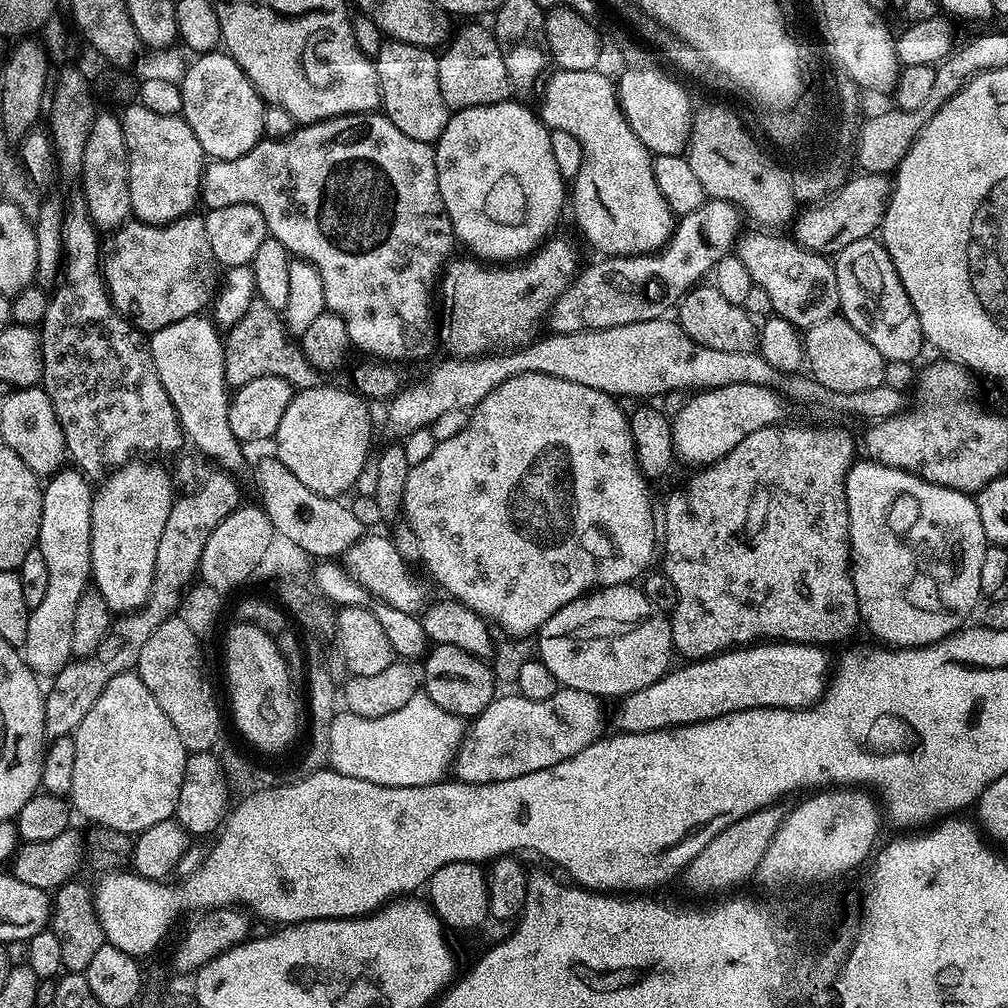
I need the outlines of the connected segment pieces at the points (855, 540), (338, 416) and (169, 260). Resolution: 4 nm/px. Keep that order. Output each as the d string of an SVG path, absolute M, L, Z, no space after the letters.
M860 458L853 463L850 471L848 471L848 477L846 478L846 506L848 507L848 544L852 548L852 581L854 582L854 590L856 591L856 597L858 598L858 606L860 607L860 618L863 627L868 627L878 639L881 640L881 645L891 646L893 649L897 648L926 648L929 644L936 644L940 640L944 640L947 636L953 635L965 627L969 623L968 615L977 608L982 600L982 593L980 591L980 583L982 582L982 554L986 554L986 550L990 547L986 534L982 530L982 518L978 516L978 506L975 499L969 493L959 492L953 488L947 488L946 486L938 486L934 482L926 482L921 476L916 475L914 472L907 472L901 468L895 468L894 466L886 466L880 464L876 460L871 458Z
M324 387L301 388L293 395L290 406L286 406L286 414L282 414L282 422L278 422L274 456L290 474L294 474L294 478L298 478L298 482L302 482L302 486L314 490L314 494L340 498L359 482L364 472L364 463L372 448L372 416L368 413L365 397L344 388Z
M189 214L169 224L145 224L135 218L121 224L102 244L102 275L108 287L108 297L116 311L145 334L151 334L171 323L191 315L199 316L213 303L218 291L218 265L203 215Z

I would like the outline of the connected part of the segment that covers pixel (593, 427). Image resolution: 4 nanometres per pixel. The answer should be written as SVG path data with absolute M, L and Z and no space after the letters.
M541 372L518 374L514 378L502 382L502 386L498 386L493 392L486 394L486 398L482 398L482 402L478 405L478 411L471 417L468 428L464 432L454 438L450 438L449 441L437 443L434 454L430 454L430 458L426 458L426 462L413 464L410 474L406 478L402 512L410 522L410 526L420 543L420 560L428 566L429 572L436 578L437 582L452 594L451 599L453 601L465 604L467 608L483 616L485 620L495 625L497 629L499 629L498 627L505 628L512 636L528 636L531 632L532 635L539 633L540 628L559 608L574 602L579 596L583 596L597 588L609 588L615 584L632 584L639 581L649 571L650 565L648 563L651 562L652 555L655 552L657 555L658 552L658 520L657 517L656 520L652 517L652 500L648 497L649 481L640 472L640 467L636 464L636 451L632 441L632 425L626 412L623 412L616 404L619 403L613 397L607 396L602 390L594 390L590 386L582 386L578 382L566 382L562 378L554 378L550 374L542 374Z

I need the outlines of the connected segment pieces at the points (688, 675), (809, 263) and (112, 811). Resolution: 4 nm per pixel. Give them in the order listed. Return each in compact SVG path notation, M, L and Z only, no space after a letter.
M757 642L710 656L707 660L693 660L673 667L658 682L623 697L616 708L616 724L620 732L657 732L663 728L681 728L684 724L697 724L713 720L731 712L751 708L810 708L824 699L828 676L828 656L818 644L791 642Z
M764 230L756 231L760 232L745 235L739 241L738 255L746 262L753 285L770 294L773 313L801 330L813 328L818 322L837 315L840 299L833 261L827 255L806 250L795 239L786 240L782 236L767 236Z
M135 671L118 674L106 682L106 690L98 694L98 702L90 706L90 714L82 718L74 733L74 786L70 804L92 820L93 825L119 832L139 834L158 822L176 815L178 790L182 790L182 774L190 753L184 748L179 732L166 716L158 701Z

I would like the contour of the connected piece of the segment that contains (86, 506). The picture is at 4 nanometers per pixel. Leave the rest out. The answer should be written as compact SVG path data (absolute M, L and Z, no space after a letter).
M68 466L51 477L43 485L43 489L42 522L36 542L42 550L42 558L46 562L46 571L49 572L50 579L42 603L30 611L30 627L26 630L26 642L22 649L22 655L37 677L45 678L44 676L48 676L47 678L52 678L73 659L72 643L74 642L75 615L78 614L79 602L89 591L90 581L92 580L92 503L94 501L94 488L83 472L75 467Z

